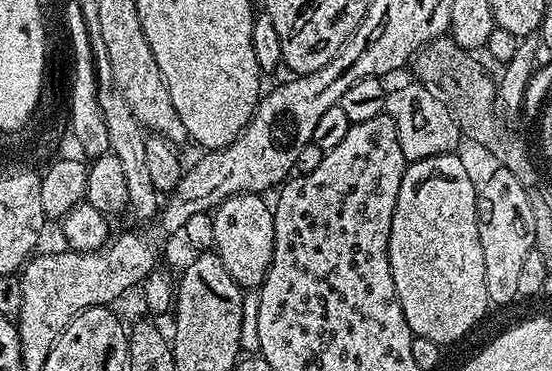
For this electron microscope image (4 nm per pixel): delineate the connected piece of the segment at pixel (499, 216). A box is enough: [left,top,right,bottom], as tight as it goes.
[475,167,536,306]

